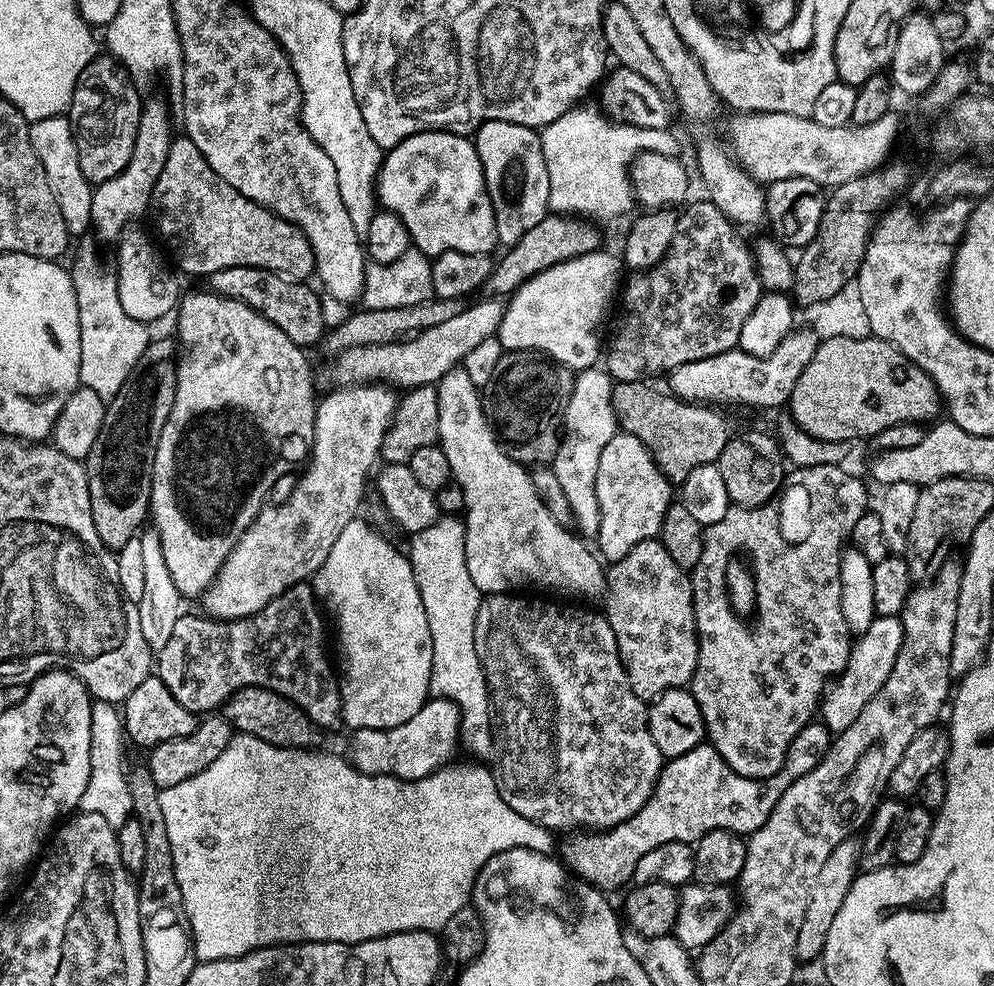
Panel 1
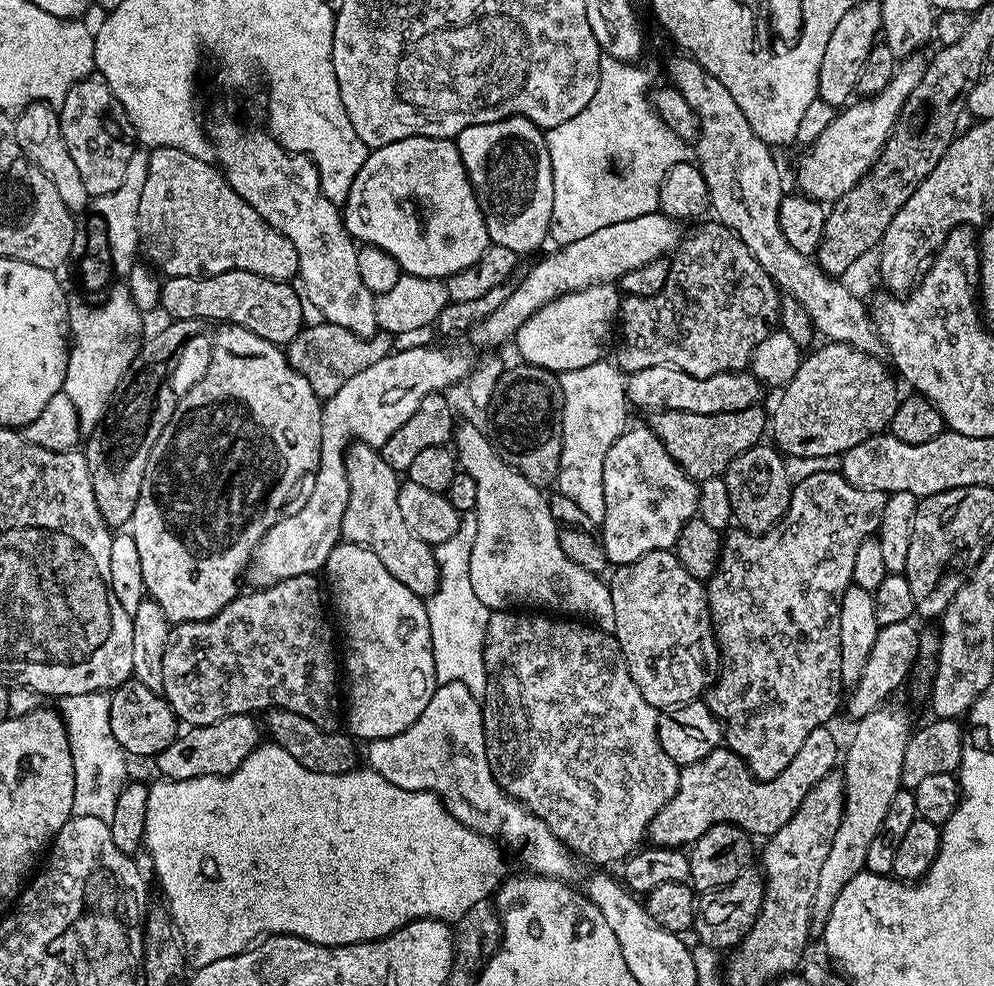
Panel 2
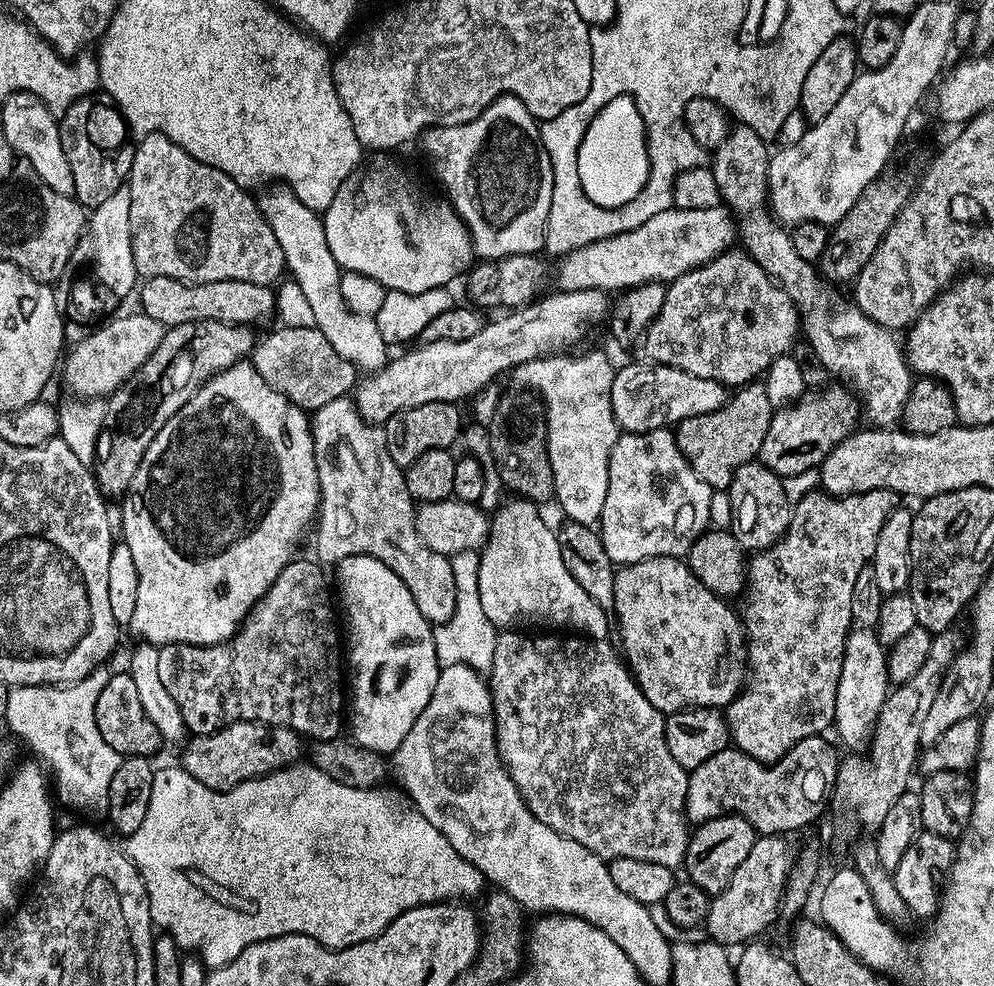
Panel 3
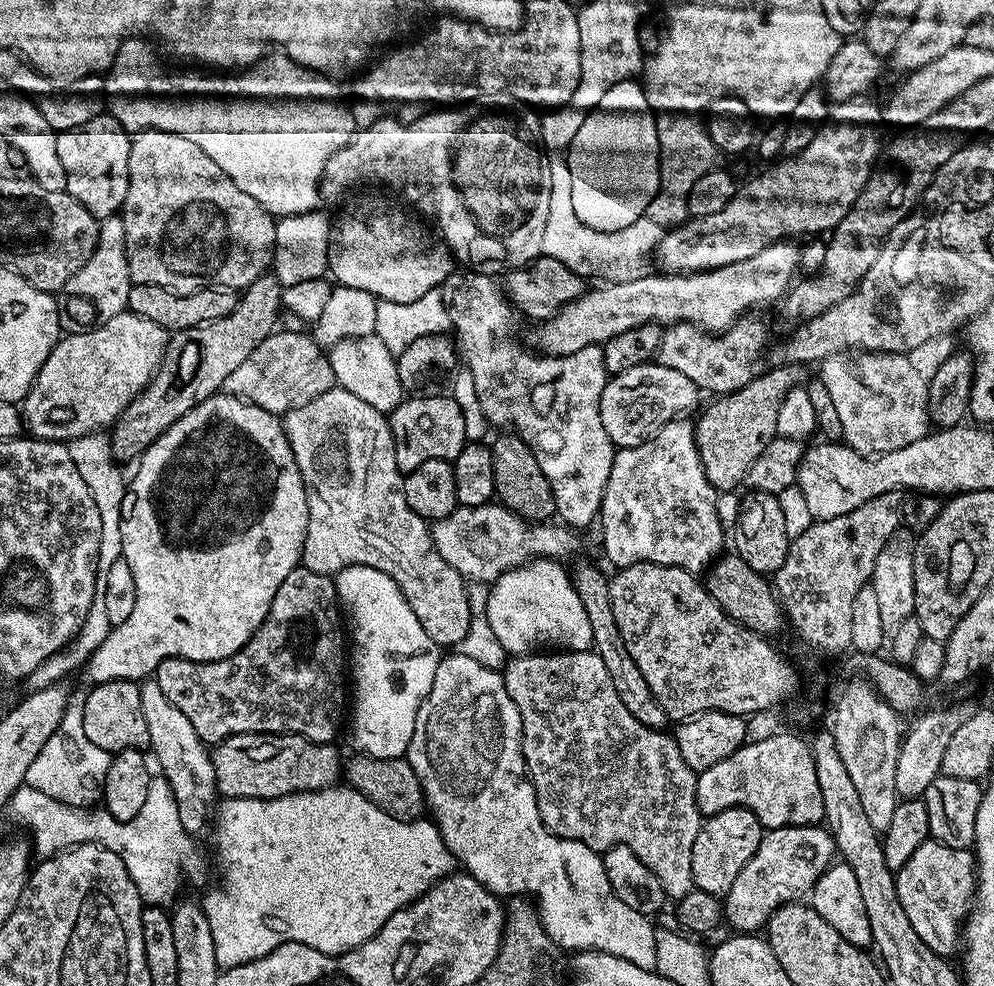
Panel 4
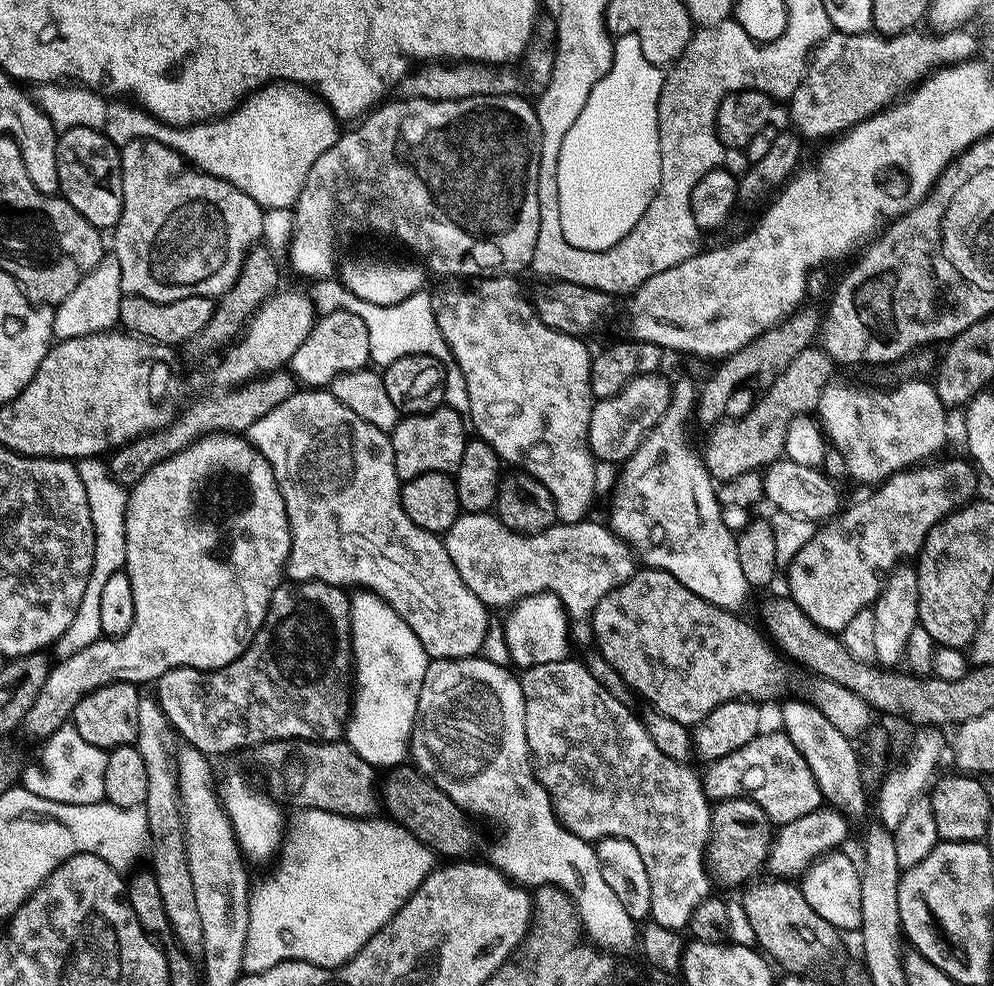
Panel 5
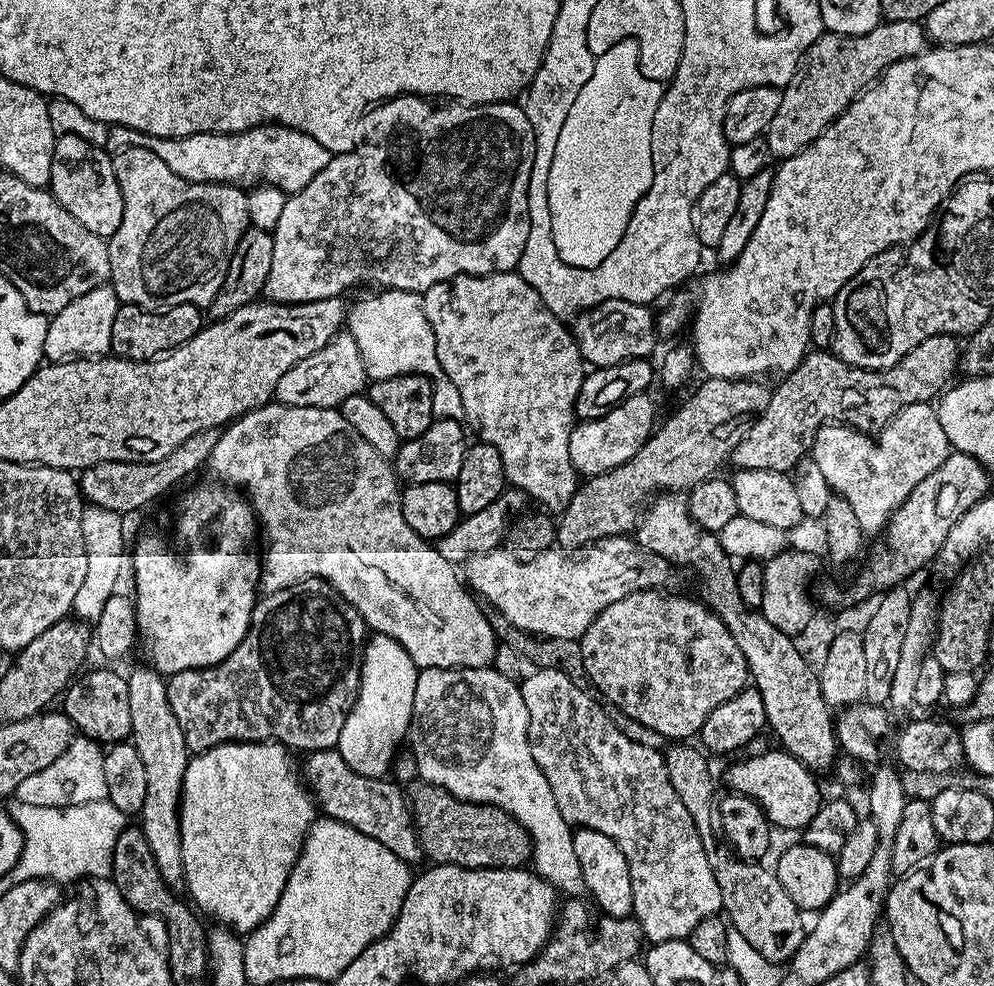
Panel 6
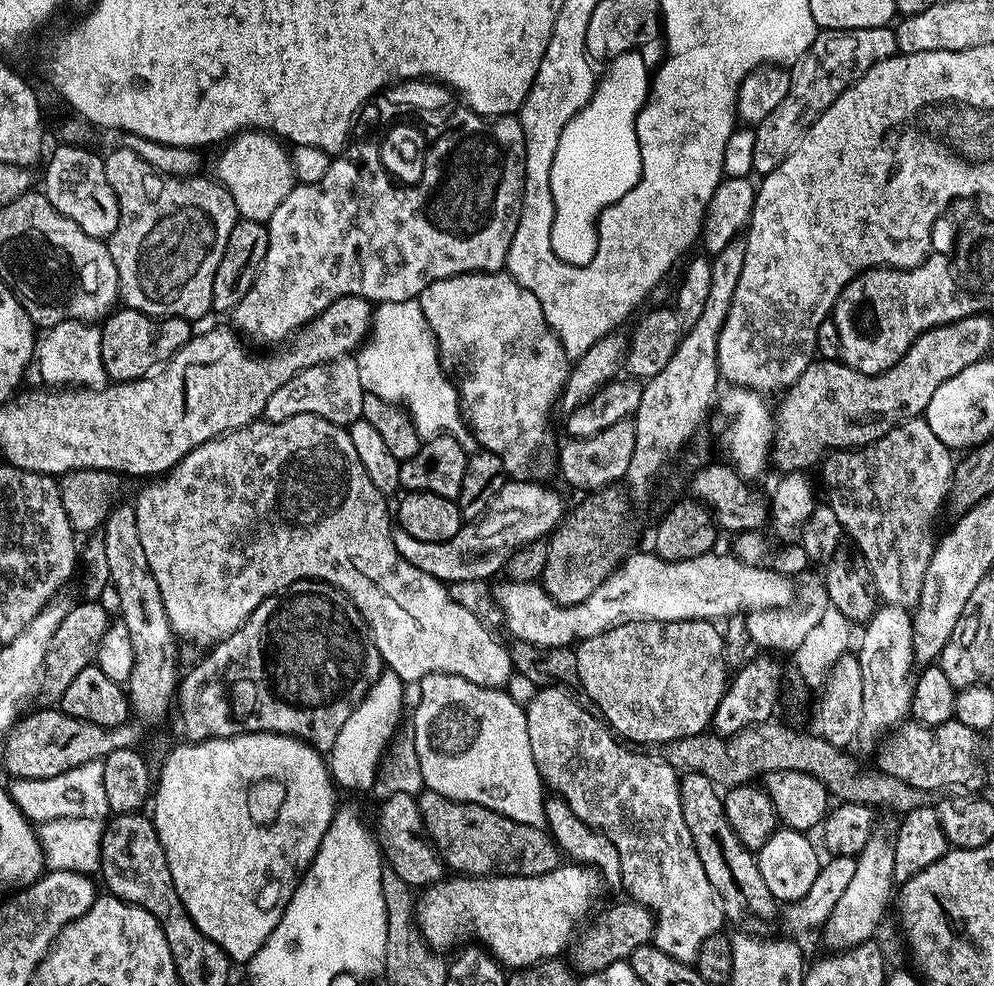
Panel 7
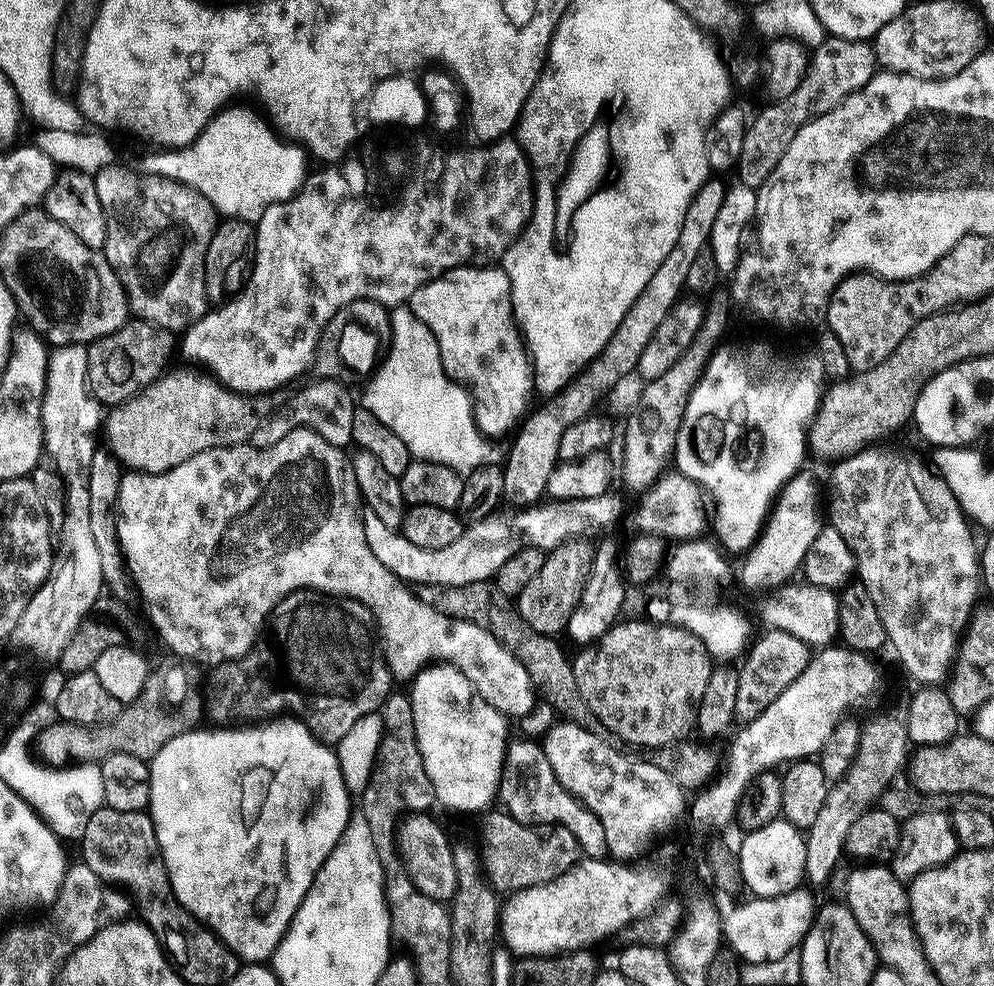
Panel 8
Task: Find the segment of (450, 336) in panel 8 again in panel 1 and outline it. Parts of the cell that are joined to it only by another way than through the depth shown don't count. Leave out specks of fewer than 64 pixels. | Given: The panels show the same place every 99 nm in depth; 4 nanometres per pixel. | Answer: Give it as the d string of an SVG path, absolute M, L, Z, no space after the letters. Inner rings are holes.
M593 366L583 369L576 376L570 394L570 402L564 411L564 427L560 445L550 467L558 474L558 482L570 502L570 510L579 535L584 538L599 537L602 514L598 510L598 461L606 442L614 438L618 431L614 406L612 405L612 385L614 381L603 367Z

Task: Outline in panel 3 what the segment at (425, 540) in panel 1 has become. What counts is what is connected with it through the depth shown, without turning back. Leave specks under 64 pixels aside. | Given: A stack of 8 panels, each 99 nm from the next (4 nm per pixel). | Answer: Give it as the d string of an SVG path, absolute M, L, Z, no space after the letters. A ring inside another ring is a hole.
M462 550L450 559L454 570L456 601L454 614L450 614L448 621L433 627L432 637L436 657L442 666L470 666L478 673L491 673L498 629L490 622L490 618L486 618L486 613L482 611L482 598L478 598L479 551Z

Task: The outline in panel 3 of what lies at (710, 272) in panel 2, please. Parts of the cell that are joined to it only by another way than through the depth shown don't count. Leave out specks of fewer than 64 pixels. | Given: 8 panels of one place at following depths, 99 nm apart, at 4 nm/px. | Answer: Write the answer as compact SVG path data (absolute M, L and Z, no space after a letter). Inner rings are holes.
M729 250L723 252L721 256L715 256L709 264L704 264L701 268L690 270L686 274L682 274L678 279L671 281L667 285L668 293L662 302L662 310L658 310L658 318L654 318L654 322L644 332L644 339L639 341L638 349L640 348L639 359L650 364L665 364L671 368L682 370L686 374L694 374L698 378L710 378L714 382L725 386L743 386L751 384L757 379L759 374L767 373L770 367L779 356L787 356L793 351L794 345L797 343L796 335L799 337L802 332L802 321L799 312L796 310L794 303L784 289L767 276L762 270L762 266L758 266L758 262L754 262L752 257L743 250Z

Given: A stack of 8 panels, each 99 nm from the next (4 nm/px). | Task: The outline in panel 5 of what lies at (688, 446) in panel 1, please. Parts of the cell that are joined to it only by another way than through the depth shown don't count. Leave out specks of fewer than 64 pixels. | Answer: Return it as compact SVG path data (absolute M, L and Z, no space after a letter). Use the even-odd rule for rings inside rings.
M823 347L802 350L783 374L756 401L744 416L729 418L713 427L708 445L702 448L704 465L713 481L733 480L747 472L767 469L769 464L784 456L784 443L790 422L799 416L815 413L820 407L820 395L827 384L833 383L834 362Z

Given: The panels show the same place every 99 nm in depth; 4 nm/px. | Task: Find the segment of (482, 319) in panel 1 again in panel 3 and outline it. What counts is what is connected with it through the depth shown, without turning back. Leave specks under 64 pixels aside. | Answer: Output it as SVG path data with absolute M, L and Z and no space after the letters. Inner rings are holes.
M673 206L667 208L662 214L654 214L654 218L650 218L650 222L642 222L642 226L638 226L634 230L623 232L617 236L611 236L605 240L599 240L590 246L582 246L578 250L567 252L566 255L559 257L558 263L560 263L560 265L558 265L557 268L555 265L554 268L554 284L556 280L557 285L555 285L555 287L561 292L574 292L576 290L602 290L603 292L609 294L616 294L625 288L633 288L639 284L649 284L655 280L661 282L671 282L678 279L682 274L686 274L690 270L701 268L704 264L709 264L715 256L721 256L723 252L729 251L729 249L735 245L732 243L737 243L737 240L738 224L732 213L728 211L727 207L721 206L718 208L711 208L710 210L682 210L681 208Z

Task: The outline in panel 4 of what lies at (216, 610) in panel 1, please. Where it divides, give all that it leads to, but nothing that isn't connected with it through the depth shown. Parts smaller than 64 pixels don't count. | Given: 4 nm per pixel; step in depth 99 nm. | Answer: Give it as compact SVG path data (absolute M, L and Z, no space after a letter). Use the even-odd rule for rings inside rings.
M781 242L766 246L766 250L758 250L758 254L742 262L709 272L645 274L630 282L604 282L596 286L600 288L589 287L577 300L562 306L549 320L532 326L528 332L527 347L545 356L565 356L586 346L602 346L610 338L626 334L626 330L634 330L634 326L643 324L692 324L706 332L719 334L745 314L756 310L752 308L775 305L787 293L799 267L800 244Z

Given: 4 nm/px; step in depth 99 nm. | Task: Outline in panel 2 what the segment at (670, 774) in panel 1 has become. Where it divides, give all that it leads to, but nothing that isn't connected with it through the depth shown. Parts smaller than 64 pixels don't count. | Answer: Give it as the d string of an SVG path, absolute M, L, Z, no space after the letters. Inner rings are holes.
M825 726L810 730L790 766L769 780L757 780L743 760L727 746L714 749L698 762L683 765L674 798L654 814L648 826L651 843L657 848L683 849L702 838L702 834L715 824L736 824L753 838L773 836L790 822L812 787L822 782L822 778L833 775L835 768L832 767L835 764L837 767L838 752L836 756L836 736L830 729Z

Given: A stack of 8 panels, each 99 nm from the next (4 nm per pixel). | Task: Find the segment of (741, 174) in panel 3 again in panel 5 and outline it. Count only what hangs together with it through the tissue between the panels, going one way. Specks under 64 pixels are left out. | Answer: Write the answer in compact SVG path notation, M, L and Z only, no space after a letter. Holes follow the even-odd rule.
M908 378L889 392L871 392L868 388L847 388L844 384L827 384L820 395L818 423L831 447L837 448L845 458L848 476L864 484L879 486L896 472L919 465L932 456L948 440L949 413L942 406L935 387L924 378Z

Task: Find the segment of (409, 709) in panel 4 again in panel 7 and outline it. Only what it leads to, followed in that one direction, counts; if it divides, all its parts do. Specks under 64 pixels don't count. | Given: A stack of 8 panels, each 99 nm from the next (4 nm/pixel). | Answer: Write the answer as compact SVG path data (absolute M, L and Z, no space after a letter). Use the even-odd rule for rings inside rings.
M381 671L366 698L362 698L354 714L346 718L330 753L330 775L341 789L344 787L352 792L367 793L374 786L382 754L402 723L400 715L404 712L404 688L405 681L400 680L398 674Z

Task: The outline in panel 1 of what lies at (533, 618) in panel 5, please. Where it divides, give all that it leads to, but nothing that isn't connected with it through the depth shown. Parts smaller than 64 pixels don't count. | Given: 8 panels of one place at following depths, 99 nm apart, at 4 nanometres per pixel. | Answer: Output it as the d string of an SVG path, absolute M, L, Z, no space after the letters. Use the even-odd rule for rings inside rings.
M463 366L451 368L435 385L435 390L438 394L438 443L450 461L453 481L462 486L464 494L462 519L466 530L466 570L470 570L474 586L478 586L481 594L512 594L517 590L532 590L528 588L536 587L545 588L548 592L561 592L564 598L603 597L606 592L606 568L601 557L593 549L592 553L575 531L554 522L550 510L542 506L538 490L534 490L529 469L509 458L503 444L492 431L488 417L484 415L483 403L476 402L472 412L468 412L468 399L479 401L482 392L467 376Z

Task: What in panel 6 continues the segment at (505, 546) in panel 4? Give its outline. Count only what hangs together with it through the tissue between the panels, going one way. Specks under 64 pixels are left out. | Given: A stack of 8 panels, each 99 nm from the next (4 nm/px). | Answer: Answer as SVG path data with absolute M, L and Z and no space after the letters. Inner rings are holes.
M628 534L610 536L607 540L597 540L595 544L589 544L579 549L575 555L553 546L531 558L519 560L520 556L515 551L507 552L505 548L499 546L489 552L473 555L468 560L466 564L466 569L468 569L468 576L466 572L467 587L485 605L493 604L492 608L504 616L513 627L520 628L539 638L579 641L590 626L590 622L594 622L597 614L606 610L606 606L610 606L610 602L616 602L618 598L626 598L626 594L631 592L641 592L644 588L663 589L668 586L664 584L671 582L672 572L674 573L673 565L669 564L666 558L646 551Z

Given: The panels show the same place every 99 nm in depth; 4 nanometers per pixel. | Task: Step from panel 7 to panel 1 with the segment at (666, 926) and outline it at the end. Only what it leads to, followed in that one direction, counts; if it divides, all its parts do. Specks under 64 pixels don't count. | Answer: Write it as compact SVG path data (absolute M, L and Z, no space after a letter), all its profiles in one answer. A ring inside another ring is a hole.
M493 592L485 595L478 606L478 618L474 622L474 650L478 654L478 662L484 671L484 680L488 684L488 690L491 697L492 710L492 755L490 757L490 767L492 776L496 780L498 786L498 794L502 794L502 798L506 802L506 806L510 806L510 810L518 810L518 814L522 814L522 818L534 821L535 824L541 824L543 828L551 828L559 830L559 828L568 828L564 830L607 830L618 826L626 818L630 818L638 810L642 810L642 806L650 798L650 794L656 785L656 779L660 777L660 770L666 763L666 757L658 750L658 746L654 746L654 738L648 729L648 708L645 701L638 698L638 694L634 694L634 690L628 681L628 675L624 669L624 663L620 657L618 650L618 642L614 638L614 630L610 630L610 622L607 615L603 611L591 612L588 608L571 608L571 603L560 602L564 604L551 604L548 600L531 600L528 594L509 594L506 592Z

